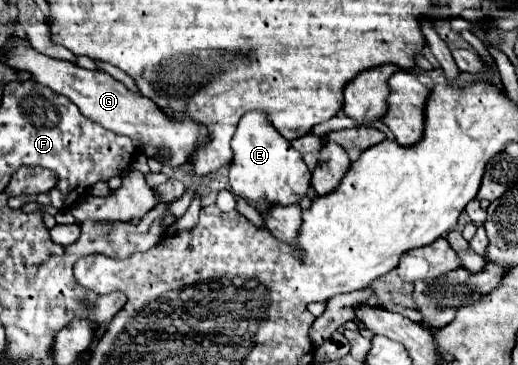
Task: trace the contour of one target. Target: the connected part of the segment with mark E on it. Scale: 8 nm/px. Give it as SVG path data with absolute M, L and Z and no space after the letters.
M250 111L240 119L238 129L232 137L232 151L234 151L234 163L230 165L230 187L236 197L254 205L256 211L266 213L274 205L298 205L302 201L302 197L308 193L310 169L302 161L302 155L284 137L280 137L280 133L270 125L270 121L264 117L264 113Z

